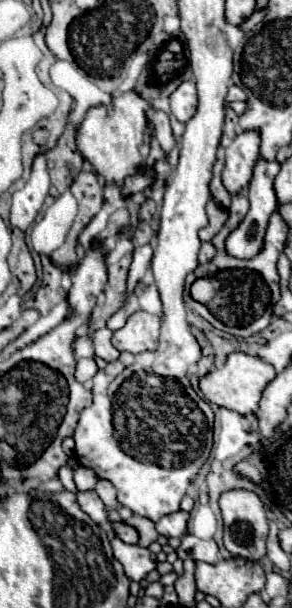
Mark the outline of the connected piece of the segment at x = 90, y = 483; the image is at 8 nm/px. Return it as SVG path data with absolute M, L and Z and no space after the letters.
M79 467L75 473L73 473L73 479L75 479L75 485L79 491L91 491L97 483L97 475L91 471L91 469L85 469L85 467Z

